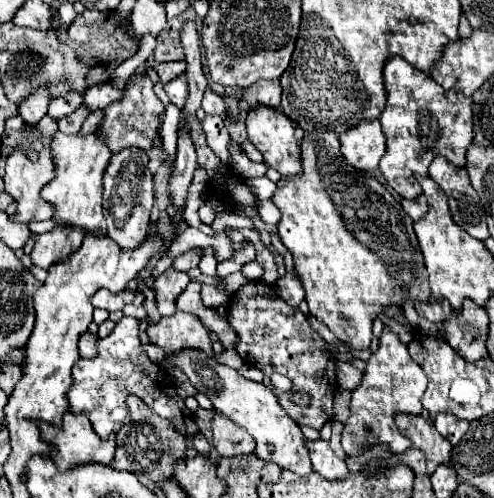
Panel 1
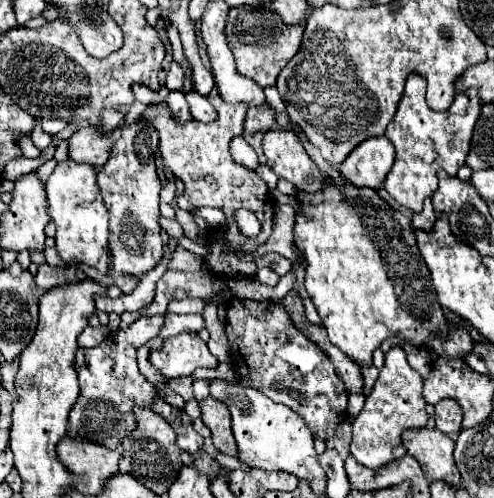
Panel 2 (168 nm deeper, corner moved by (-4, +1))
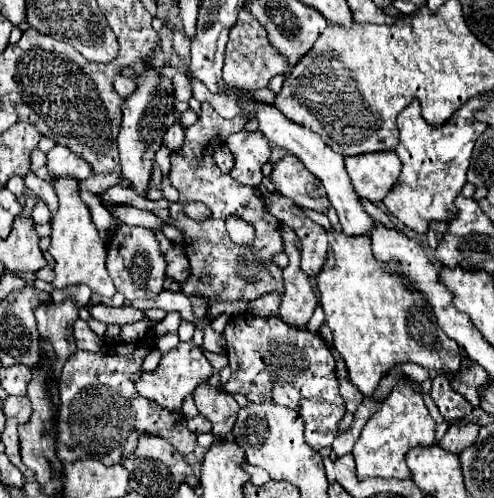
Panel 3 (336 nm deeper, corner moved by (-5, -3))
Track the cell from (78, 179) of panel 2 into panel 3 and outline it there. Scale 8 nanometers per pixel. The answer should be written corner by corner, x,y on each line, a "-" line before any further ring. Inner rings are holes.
63,176
57,178
55,182
55,194
59,198
59,210
51,222
51,246
49,254
55,258
55,278
53,278
53,288
65,288
73,284
87,284
95,294
111,298
115,294
115,286
111,284
111,278
107,274
105,266
105,244
91,222
91,214
87,204
79,198
79,186
75,178

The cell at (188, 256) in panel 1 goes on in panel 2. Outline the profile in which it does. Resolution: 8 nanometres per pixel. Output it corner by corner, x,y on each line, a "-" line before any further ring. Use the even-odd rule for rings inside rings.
178,248
168,264
168,270
200,270
200,268
202,260
184,248

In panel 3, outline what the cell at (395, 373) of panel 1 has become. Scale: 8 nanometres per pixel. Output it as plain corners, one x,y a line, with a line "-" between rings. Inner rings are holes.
401,382
397,388
393,388
393,392
387,396
381,408
375,412
375,416
371,416
359,440
355,442
353,448
355,476
359,480
367,476
407,480
409,468
405,464
405,454
415,446
429,448
433,444
435,444
435,420
429,416
423,398
413,390
413,384

